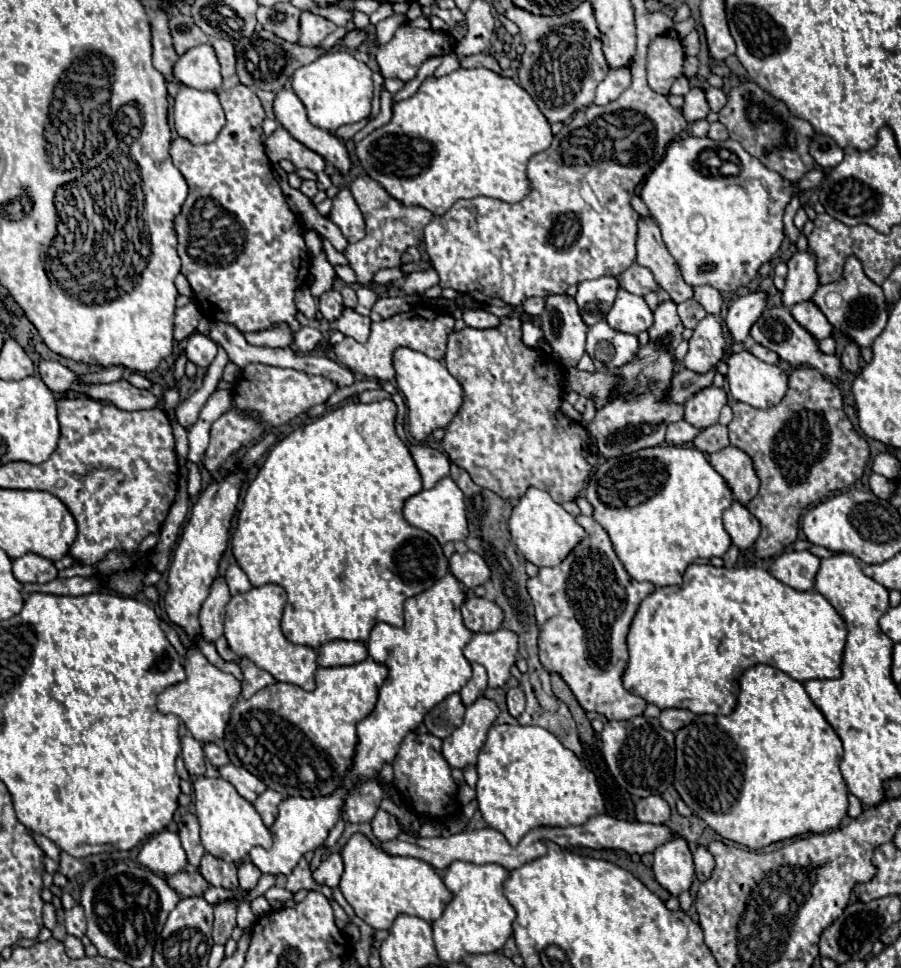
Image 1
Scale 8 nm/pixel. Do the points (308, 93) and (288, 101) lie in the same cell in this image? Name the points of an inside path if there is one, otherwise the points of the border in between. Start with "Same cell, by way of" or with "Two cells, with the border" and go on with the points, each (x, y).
Two cells, with the border (292, 88), (296, 96), (302, 100), (302, 104), (306, 107), (310, 122), (314, 126), (322, 128), (322, 130), (328, 130), (328, 132), (335, 134)

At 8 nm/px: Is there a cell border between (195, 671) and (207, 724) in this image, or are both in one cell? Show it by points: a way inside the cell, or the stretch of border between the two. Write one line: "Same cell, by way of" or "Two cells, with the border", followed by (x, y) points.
Same cell, by way of (195, 692), (210, 723)

